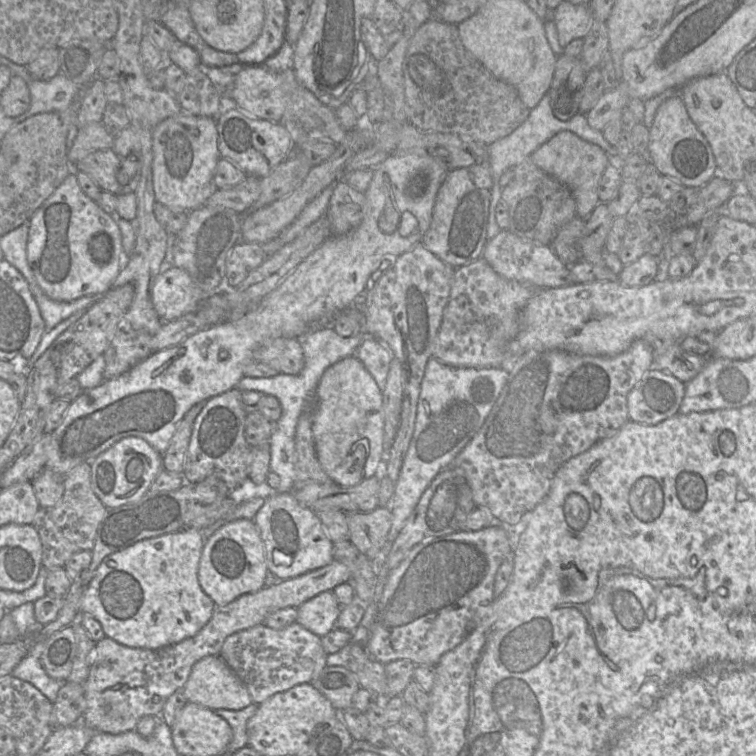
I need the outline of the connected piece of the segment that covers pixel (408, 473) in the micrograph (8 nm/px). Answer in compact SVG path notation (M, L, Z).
M433 357L428 360L421 382L414 433L389 504L392 524L387 543L391 546L433 479L452 464L482 427L508 376L509 373L500 367L456 368Z

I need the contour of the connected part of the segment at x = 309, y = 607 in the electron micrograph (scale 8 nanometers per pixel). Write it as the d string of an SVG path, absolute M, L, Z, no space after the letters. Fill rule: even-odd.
M325 591L296 609L296 622L315 635L322 637L336 627L341 606L333 591Z

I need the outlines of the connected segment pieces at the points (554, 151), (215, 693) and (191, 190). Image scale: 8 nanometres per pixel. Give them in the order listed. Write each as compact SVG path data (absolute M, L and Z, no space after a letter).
M564 130L538 147L530 155L530 158L538 168L570 189L576 202L576 215L578 217L587 218L600 203L598 197L599 182L612 158L598 145L581 139L571 131Z
M209 655L196 662L183 687L188 702L199 704L211 710L241 710L253 703L245 684L230 669L219 655Z
M182 111L155 127L152 134L152 175L156 202L175 211L190 212L204 206L217 189L213 177L221 156L215 119Z

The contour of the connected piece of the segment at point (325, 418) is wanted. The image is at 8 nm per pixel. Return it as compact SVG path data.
M355 355L336 362L324 371L316 389L311 428L317 459L334 483L351 487L382 472L382 391Z

